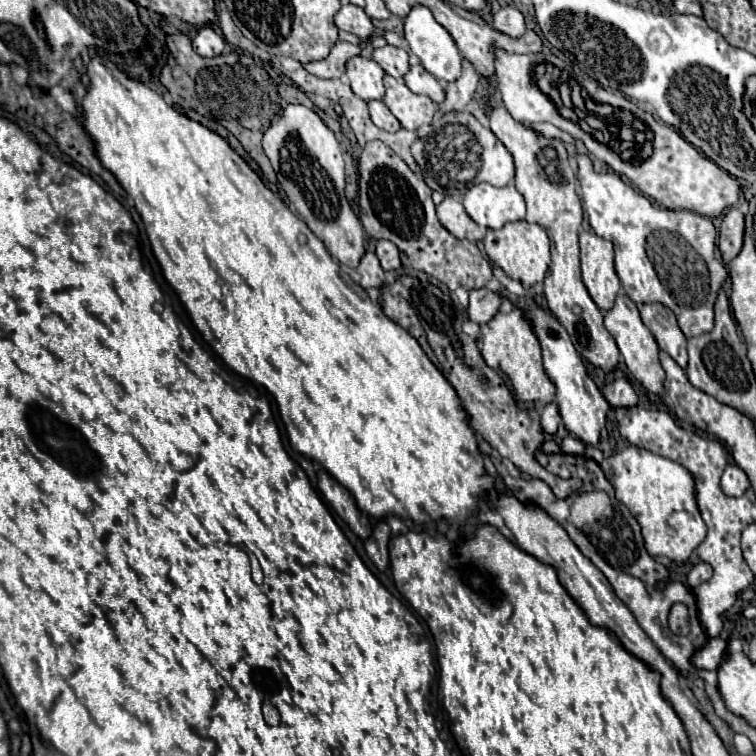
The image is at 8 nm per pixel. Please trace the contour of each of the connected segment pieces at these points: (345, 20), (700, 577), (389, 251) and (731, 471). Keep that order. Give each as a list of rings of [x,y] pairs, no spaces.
[[[348,3],[344,5],[336,15],[334,15],[334,23],[338,29],[342,31],[348,31],[348,33],[354,33],[362,39],[366,37],[372,37],[374,35],[374,25],[370,21],[370,17],[364,13],[364,9]]]
[[[698,563],[698,565],[694,565],[694,567],[690,569],[690,573],[688,573],[688,585],[690,585],[690,587],[698,587],[700,583],[708,581],[710,577],[712,577],[712,569],[710,569],[710,565],[706,565],[706,563]]]
[[[378,241],[376,243],[376,257],[380,259],[380,265],[384,267],[384,271],[396,271],[402,267],[400,251],[390,241]]]
[[[728,465],[728,467],[724,469],[720,487],[722,487],[722,491],[724,491],[726,495],[730,495],[730,497],[740,497],[740,495],[750,487],[750,481],[748,481],[746,473],[744,473],[738,465]]]

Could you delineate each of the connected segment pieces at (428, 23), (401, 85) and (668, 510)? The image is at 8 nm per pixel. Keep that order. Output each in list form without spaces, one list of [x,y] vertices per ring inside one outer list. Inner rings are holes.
[[[420,5],[412,7],[412,11],[404,19],[404,33],[408,33],[410,51],[422,61],[424,69],[430,71],[440,83],[450,83],[450,81],[456,81],[460,77],[462,55],[460,55],[454,39],[450,37],[450,33],[440,23],[436,23],[430,9],[420,7]]]
[[[390,75],[384,77],[384,87],[384,105],[392,111],[404,129],[416,131],[422,125],[430,125],[436,111],[436,103],[430,97],[412,93],[402,79],[394,79]]]
[[[630,445],[606,457],[600,467],[612,483],[616,499],[622,501],[640,523],[646,551],[652,557],[668,557],[682,563],[704,541],[706,525],[694,501],[694,479],[682,465]]]

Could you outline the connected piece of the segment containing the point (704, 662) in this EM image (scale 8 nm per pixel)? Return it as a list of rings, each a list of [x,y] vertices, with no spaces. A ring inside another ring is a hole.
[[[716,637],[716,639],[710,639],[696,655],[696,667],[698,669],[708,669],[708,671],[716,671],[724,657],[726,657],[726,649],[728,649],[728,641],[722,639],[722,637]]]

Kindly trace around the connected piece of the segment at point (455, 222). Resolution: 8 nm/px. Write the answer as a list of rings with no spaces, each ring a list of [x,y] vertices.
[[[444,197],[444,201],[436,205],[436,213],[438,213],[440,223],[458,239],[482,241],[486,235],[486,229],[476,225],[464,211],[462,203],[456,201],[454,197]]]

